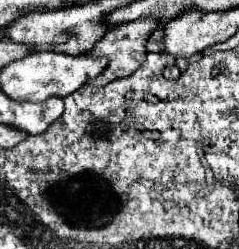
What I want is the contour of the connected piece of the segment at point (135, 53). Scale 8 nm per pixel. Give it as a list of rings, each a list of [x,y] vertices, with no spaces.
[[[131,21],[127,25],[117,25],[115,29],[109,29],[91,51],[87,51],[87,57],[105,57],[109,59],[107,67],[97,75],[95,79],[87,81],[91,87],[103,87],[109,85],[115,79],[123,79],[137,71],[145,61],[145,41],[147,35],[157,29],[155,21]]]

